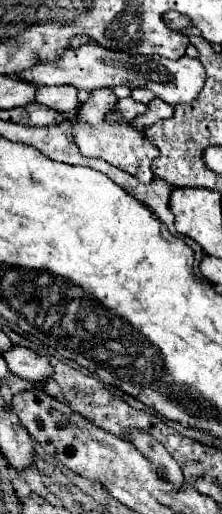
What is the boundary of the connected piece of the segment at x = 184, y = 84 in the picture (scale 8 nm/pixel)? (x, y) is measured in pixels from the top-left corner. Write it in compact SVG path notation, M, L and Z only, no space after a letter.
M96 42L82 44L78 48L66 48L64 56L56 62L38 62L32 68L16 74L20 80L36 86L64 86L70 84L78 90L96 90L104 86L130 86L130 88L148 88L164 102L176 106L192 102L204 84L204 66L198 58L182 56L178 60L168 60L162 56L132 56L128 52L114 52Z

